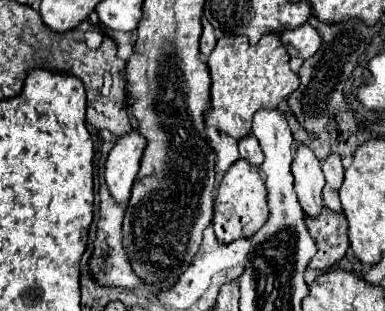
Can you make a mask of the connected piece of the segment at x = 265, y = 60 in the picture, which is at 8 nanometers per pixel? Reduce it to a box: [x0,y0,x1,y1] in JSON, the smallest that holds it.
[201,19,299,139]

